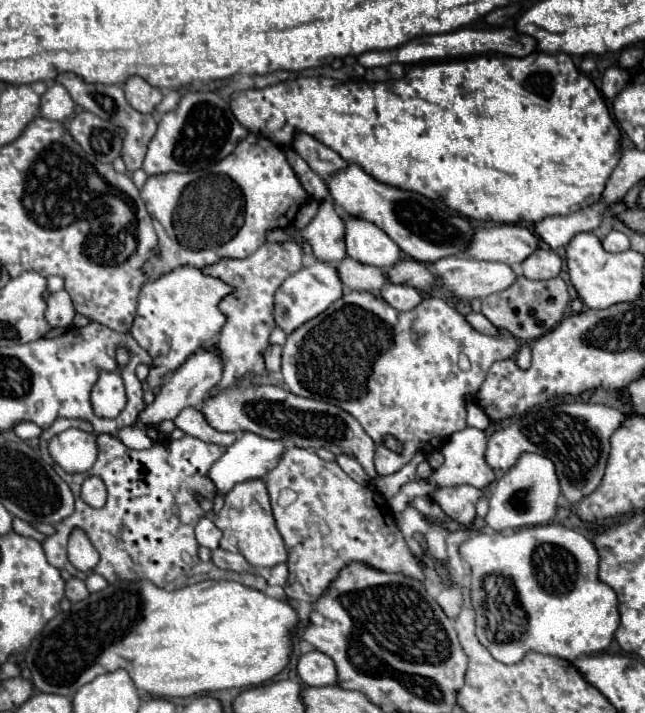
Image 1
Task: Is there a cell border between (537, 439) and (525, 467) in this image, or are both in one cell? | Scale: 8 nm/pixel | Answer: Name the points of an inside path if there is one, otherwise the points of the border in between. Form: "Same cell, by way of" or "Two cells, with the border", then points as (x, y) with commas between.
Two cells, with the border (501, 473), (511, 469), (514, 462), (517, 462), (517, 459), (521, 456), (521, 453), (531, 452), (544, 455), (549, 457), (556, 465), (562, 497)

